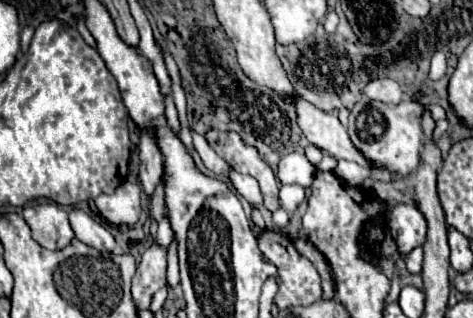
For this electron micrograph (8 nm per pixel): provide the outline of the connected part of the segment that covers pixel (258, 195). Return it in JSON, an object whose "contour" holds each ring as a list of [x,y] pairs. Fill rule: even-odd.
{"contour":[[[232,171],[230,173],[230,179],[232,179],[232,185],[236,187],[236,191],[246,197],[250,203],[264,203],[262,199],[262,191],[260,191],[260,185],[258,181],[252,177],[252,175],[242,175],[242,173],[236,173]]]}

